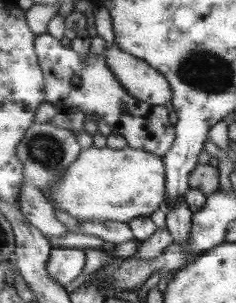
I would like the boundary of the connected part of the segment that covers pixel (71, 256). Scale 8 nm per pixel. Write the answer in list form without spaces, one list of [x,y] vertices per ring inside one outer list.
[[[54,247],[50,251],[50,259],[46,263],[48,276],[54,278],[58,284],[68,286],[74,281],[85,266],[83,251],[78,248]]]

